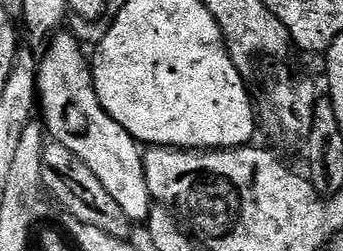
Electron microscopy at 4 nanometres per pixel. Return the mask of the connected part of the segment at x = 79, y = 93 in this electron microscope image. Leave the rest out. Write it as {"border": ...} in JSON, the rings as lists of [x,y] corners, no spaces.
{"border":[[[58,32],[48,42],[49,50],[45,57],[43,53],[37,67],[36,100],[39,102],[40,120],[56,144],[67,147],[67,151],[79,155],[79,159],[87,163],[95,179],[103,183],[107,195],[119,203],[119,211],[123,211],[127,220],[131,223],[148,222],[151,198],[147,175],[143,171],[142,146],[127,130],[119,127],[111,115],[107,115],[103,103],[99,103],[99,95],[95,95],[90,58],[87,53],[85,57],[80,43],[65,32]]]}

